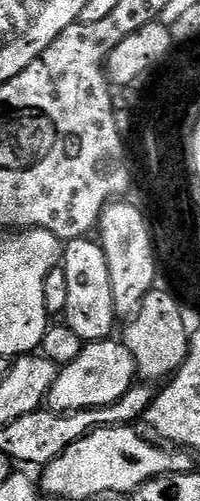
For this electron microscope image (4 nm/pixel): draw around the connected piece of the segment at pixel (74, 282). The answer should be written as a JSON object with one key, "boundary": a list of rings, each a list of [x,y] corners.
{"boundary":[[[91,237],[71,239],[63,247],[62,265],[68,282],[66,308],[62,315],[63,325],[74,328],[84,343],[102,342],[113,337],[112,329],[118,324],[114,308],[113,289],[106,252],[99,241]]]}

